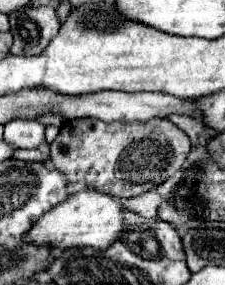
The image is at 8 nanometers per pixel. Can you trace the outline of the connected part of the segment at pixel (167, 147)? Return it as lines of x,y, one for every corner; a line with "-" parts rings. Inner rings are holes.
81,118
61,126
59,136
51,142
51,164
65,174
69,182
83,180
89,188
105,190
105,194
133,198
173,176
183,166
189,150
191,142
187,134
165,118
153,118
151,122
103,122
97,118

